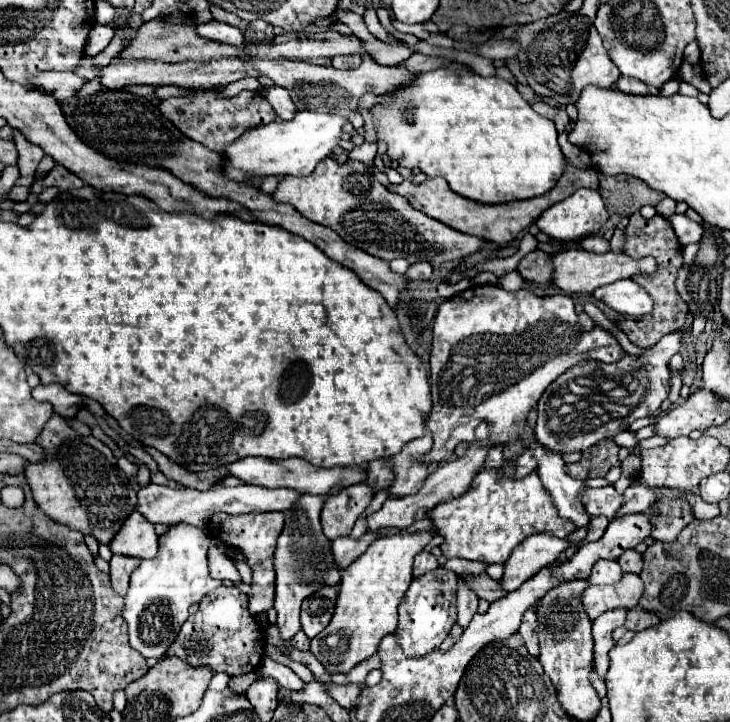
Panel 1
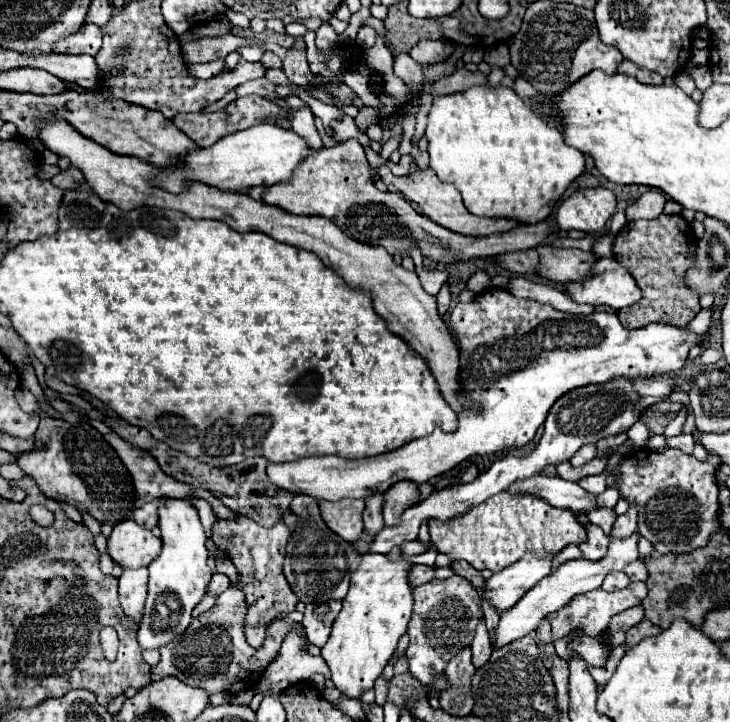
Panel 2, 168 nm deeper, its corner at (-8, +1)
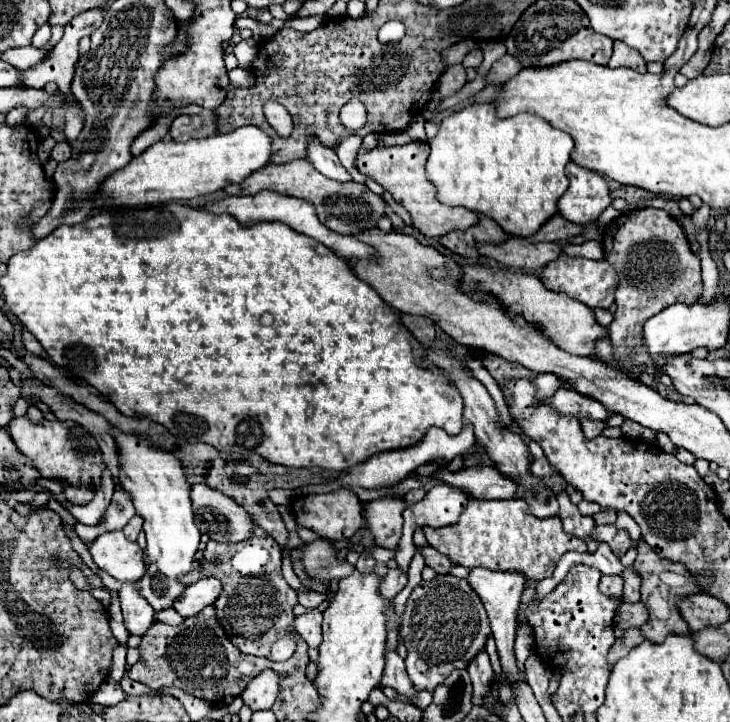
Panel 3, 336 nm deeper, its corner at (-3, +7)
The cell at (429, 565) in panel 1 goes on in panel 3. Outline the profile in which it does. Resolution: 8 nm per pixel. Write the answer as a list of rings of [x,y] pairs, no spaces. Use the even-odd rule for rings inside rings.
[[[393,568],[387,572],[387,576],[383,578],[381,586],[379,586],[379,594],[385,598],[385,600],[393,600],[407,584],[407,574],[401,572],[399,568]]]

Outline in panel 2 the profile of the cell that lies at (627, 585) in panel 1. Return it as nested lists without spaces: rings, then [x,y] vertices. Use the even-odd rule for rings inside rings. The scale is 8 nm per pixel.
[[[632,582],[630,586],[622,588],[622,590],[614,590],[614,592],[606,592],[602,588],[596,588],[592,592],[584,592],[578,594],[576,598],[572,598],[572,602],[568,606],[564,606],[562,610],[558,610],[556,614],[550,614],[550,626],[552,626],[552,642],[556,638],[564,638],[568,632],[580,628],[582,634],[590,634],[590,636],[600,636],[602,632],[606,632],[606,626],[610,622],[610,618],[622,610],[628,610],[636,604],[642,604],[642,600],[648,594],[648,586],[644,582]]]

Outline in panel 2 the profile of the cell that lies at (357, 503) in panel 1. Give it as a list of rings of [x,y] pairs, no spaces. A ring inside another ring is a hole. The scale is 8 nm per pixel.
[[[344,498],[338,502],[320,502],[320,514],[324,522],[346,542],[356,542],[362,536],[362,510],[364,500]]]

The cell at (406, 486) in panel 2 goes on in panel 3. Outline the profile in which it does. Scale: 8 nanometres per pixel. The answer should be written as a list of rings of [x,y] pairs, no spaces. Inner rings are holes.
[[[379,498],[365,504],[365,520],[373,536],[375,546],[395,550],[401,538],[405,500],[401,498]]]

